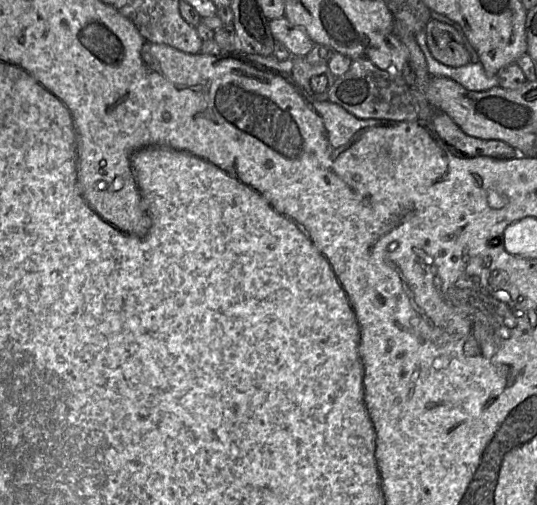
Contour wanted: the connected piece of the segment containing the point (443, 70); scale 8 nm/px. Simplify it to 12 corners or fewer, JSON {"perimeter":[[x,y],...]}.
{"perimeter":[[425,29],[415,39],[431,77],[450,78],[471,91],[498,86],[480,62],[451,67],[434,59]]}

